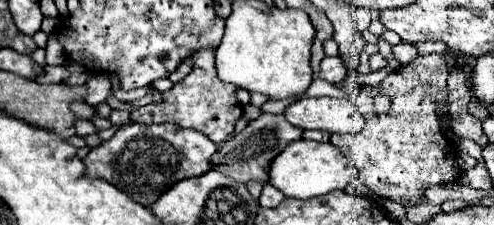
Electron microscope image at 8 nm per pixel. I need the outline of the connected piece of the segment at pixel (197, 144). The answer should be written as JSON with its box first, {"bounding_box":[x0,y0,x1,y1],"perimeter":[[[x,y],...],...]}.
{"bounding_box":[84,125,216,207],"perimeter":[[[122,125],[110,141],[92,149],[84,157],[86,175],[112,181],[118,189],[126,191],[136,203],[150,207],[170,185],[198,177],[212,169],[210,157],[216,145],[198,131],[186,131],[172,125]]]}

